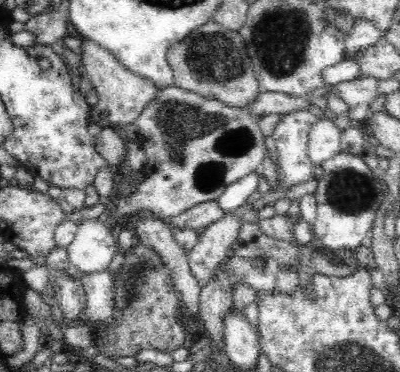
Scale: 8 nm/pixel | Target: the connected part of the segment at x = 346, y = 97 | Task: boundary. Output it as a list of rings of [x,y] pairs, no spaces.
[[[359,75],[332,86],[332,91],[349,107],[350,120],[361,121],[369,117],[369,105],[378,94],[377,83],[379,80],[375,77]]]

